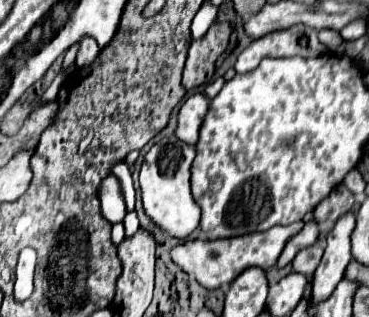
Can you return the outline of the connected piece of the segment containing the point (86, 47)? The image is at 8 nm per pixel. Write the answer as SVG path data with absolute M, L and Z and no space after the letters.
M81 37L79 41L77 41L77 45L79 45L79 51L77 51L77 61L75 61L75 65L77 67L87 67L87 65L91 65L93 61L95 61L95 57L99 55L99 45L97 45L97 41L93 39L93 37Z

